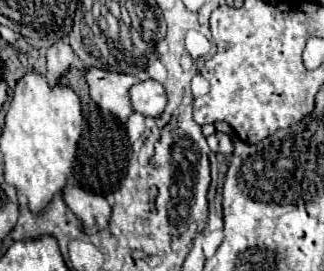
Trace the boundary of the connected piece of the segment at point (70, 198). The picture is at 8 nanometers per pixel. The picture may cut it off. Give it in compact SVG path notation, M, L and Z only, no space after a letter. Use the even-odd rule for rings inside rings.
M80 185L62 191L64 203L88 229L104 229L110 219L110 205L104 195L96 195Z

